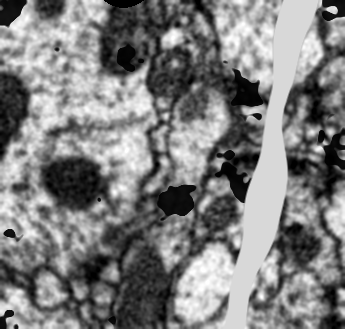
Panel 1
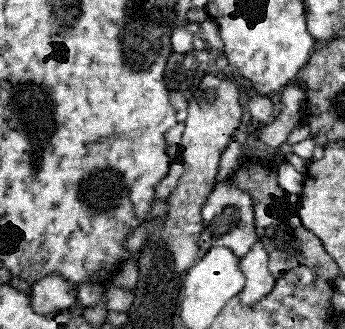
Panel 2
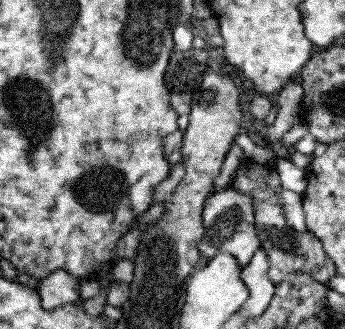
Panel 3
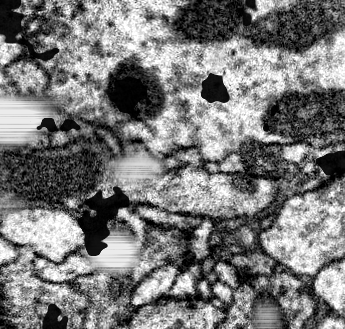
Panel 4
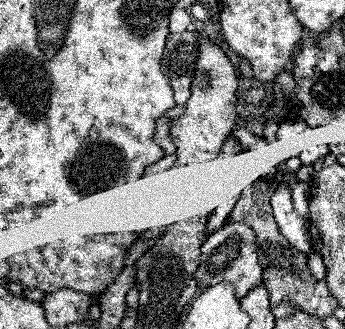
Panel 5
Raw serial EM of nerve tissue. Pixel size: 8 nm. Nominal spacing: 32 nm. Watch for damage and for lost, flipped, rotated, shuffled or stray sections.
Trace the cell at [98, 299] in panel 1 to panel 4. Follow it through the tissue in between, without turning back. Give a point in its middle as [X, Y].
[39, 141]

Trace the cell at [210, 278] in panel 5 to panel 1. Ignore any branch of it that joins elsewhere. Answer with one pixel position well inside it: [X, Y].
[224, 212]

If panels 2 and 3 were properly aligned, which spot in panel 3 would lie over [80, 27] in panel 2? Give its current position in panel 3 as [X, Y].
[76, 25]

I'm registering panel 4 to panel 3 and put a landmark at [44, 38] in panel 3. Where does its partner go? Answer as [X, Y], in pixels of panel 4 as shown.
[276, 18]

